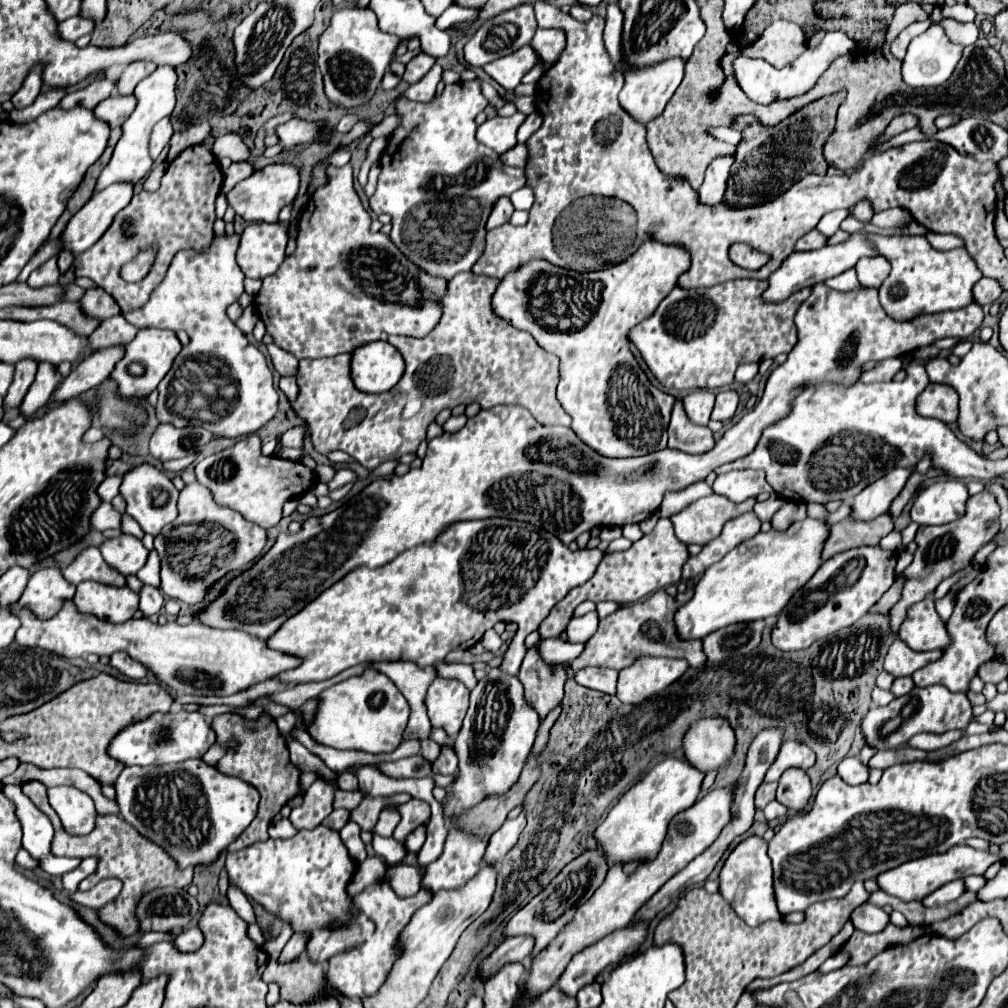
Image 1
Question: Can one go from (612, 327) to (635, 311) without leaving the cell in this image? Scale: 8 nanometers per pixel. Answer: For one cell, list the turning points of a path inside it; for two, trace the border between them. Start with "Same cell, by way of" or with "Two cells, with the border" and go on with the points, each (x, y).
Same cell, by way of (622, 316)

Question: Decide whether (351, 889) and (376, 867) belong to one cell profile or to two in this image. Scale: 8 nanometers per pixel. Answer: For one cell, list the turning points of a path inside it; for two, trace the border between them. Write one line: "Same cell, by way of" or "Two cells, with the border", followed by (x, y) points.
Same cell, by way of (363, 880)

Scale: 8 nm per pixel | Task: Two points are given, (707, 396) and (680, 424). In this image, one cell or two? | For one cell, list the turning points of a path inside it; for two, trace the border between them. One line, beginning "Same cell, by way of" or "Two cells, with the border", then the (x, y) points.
Two cells, with the border (681, 397), (681, 400), (683, 401), (683, 408), (686, 412), (686, 415), (694, 423), (697, 423), (698, 425), (707, 426)

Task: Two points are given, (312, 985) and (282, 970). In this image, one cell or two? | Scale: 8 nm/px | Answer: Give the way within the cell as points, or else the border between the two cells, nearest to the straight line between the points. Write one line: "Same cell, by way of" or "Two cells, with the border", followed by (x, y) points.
Same cell, by way of (297, 985)

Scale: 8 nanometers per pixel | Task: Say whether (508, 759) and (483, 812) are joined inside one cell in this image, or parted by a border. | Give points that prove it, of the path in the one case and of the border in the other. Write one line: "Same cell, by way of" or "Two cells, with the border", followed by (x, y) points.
Two cells, with the border (457, 820), (461, 818), (461, 814), (480, 803), (486, 795), (504, 794), (516, 783), (534, 746), (535, 738), (541, 725), (541, 718)

